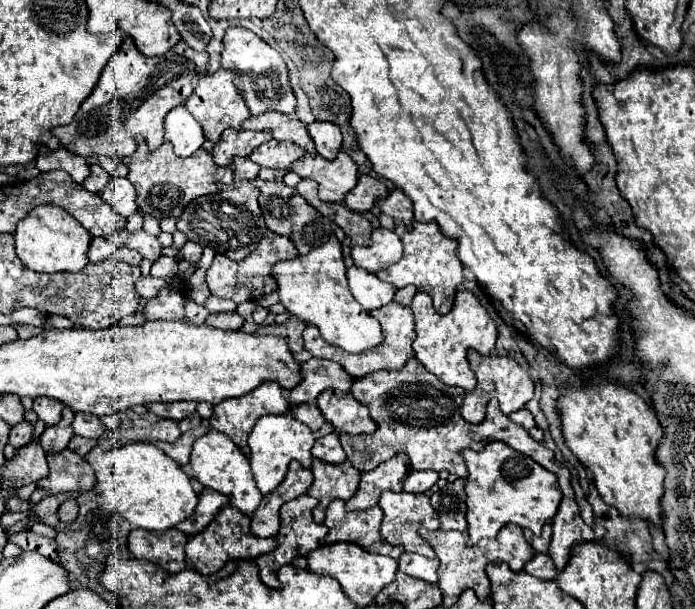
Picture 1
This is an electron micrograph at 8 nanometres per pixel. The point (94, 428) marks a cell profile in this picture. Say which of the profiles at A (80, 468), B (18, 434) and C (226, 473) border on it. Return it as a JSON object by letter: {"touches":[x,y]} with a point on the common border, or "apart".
{"A":"apart","B":"apart","C":"apart"}

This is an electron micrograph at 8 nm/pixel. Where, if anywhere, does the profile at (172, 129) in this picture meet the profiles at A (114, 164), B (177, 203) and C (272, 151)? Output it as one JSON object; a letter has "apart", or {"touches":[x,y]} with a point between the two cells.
{"A":"apart","B":{"touches":[180,155]},"C":"apart"}

